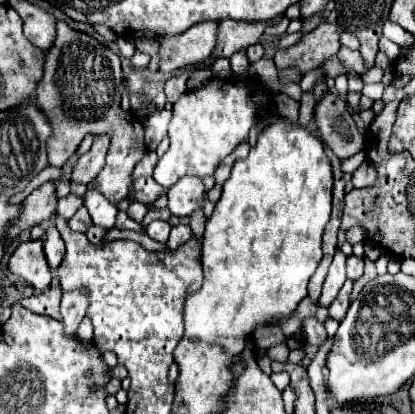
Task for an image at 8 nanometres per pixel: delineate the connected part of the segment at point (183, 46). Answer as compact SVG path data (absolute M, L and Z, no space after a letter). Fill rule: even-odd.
M203 22L181 34L159 38L159 72L169 74L171 70L207 60L215 48L215 30L217 22Z

